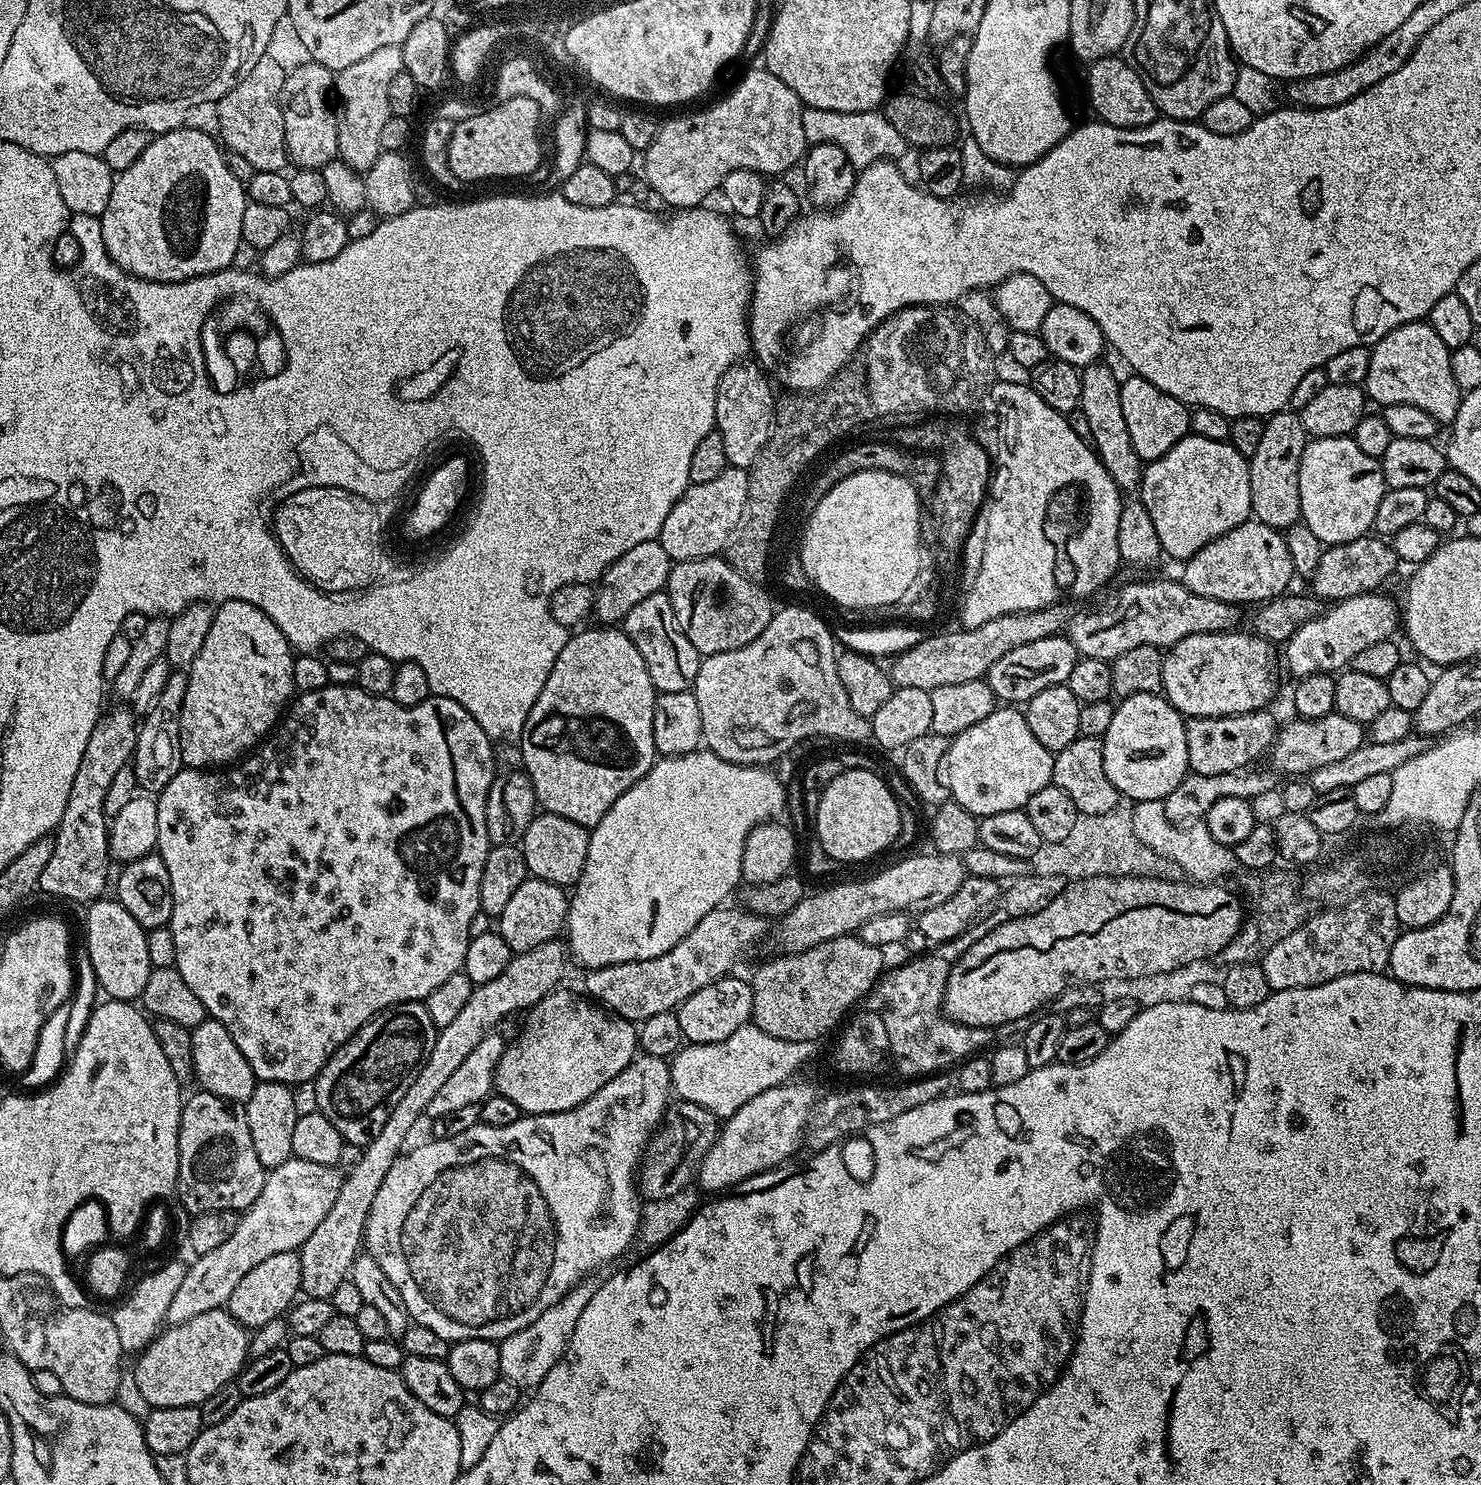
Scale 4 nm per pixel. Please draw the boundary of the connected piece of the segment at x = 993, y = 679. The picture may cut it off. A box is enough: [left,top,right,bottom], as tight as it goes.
[986,634,1078,706]

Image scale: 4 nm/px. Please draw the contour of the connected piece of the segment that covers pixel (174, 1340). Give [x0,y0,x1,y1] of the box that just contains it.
[136,1308,250,1408]

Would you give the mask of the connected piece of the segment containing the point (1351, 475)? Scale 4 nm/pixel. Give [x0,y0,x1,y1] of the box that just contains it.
[1298,436,1385,546]

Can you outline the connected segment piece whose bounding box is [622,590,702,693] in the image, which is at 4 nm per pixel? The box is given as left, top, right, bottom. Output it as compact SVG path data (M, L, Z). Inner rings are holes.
M661 590L650 594L650 598L642 598L642 602L624 616L622 627L630 642L638 646L638 654L642 654L646 670L650 670L657 693L686 692L695 685L702 657L694 646L690 646L690 638L686 638L682 626L678 626L667 591Z

